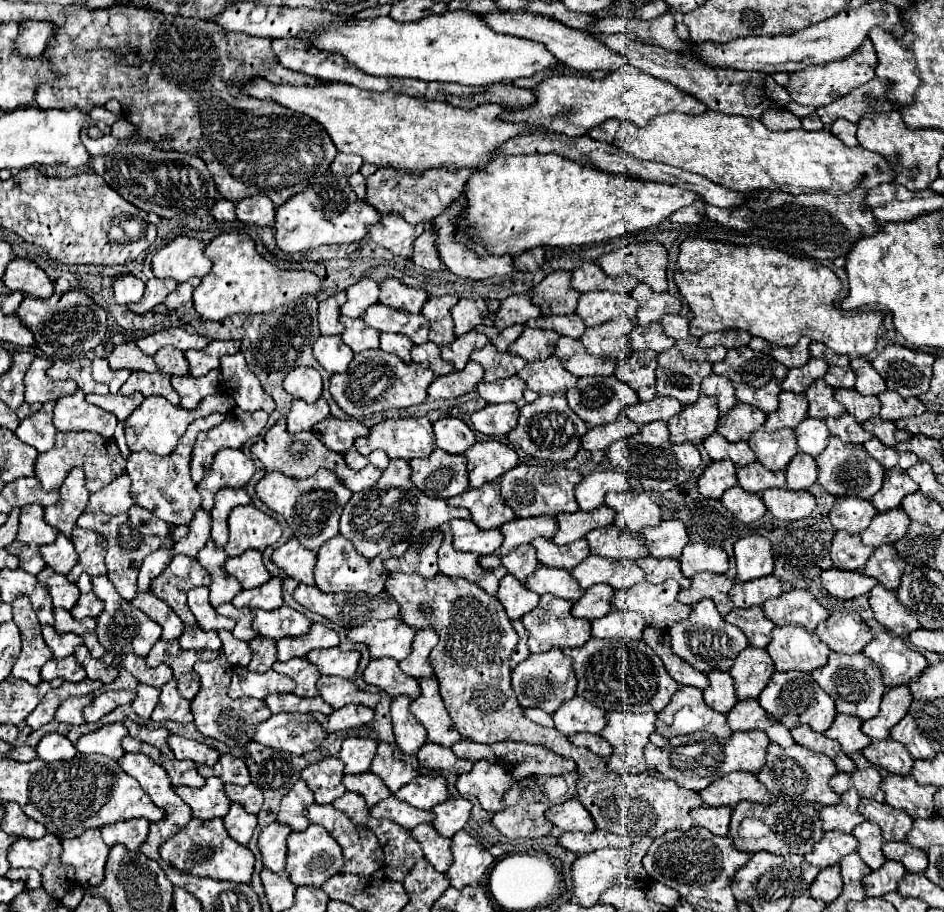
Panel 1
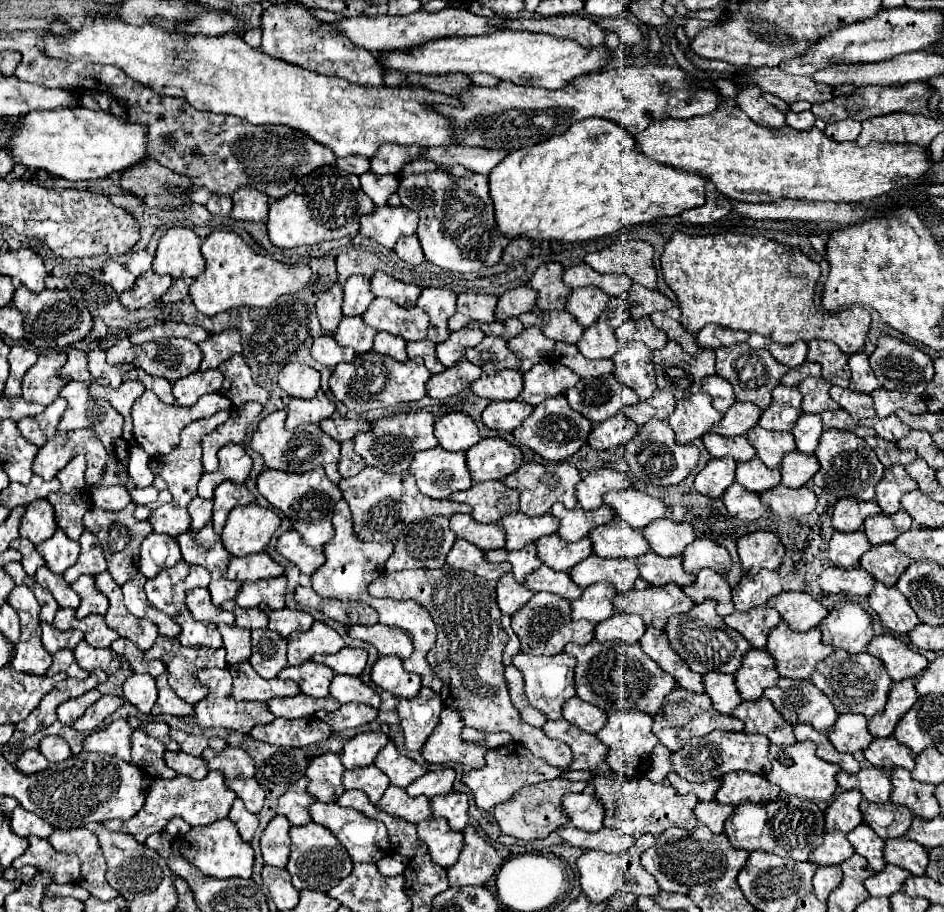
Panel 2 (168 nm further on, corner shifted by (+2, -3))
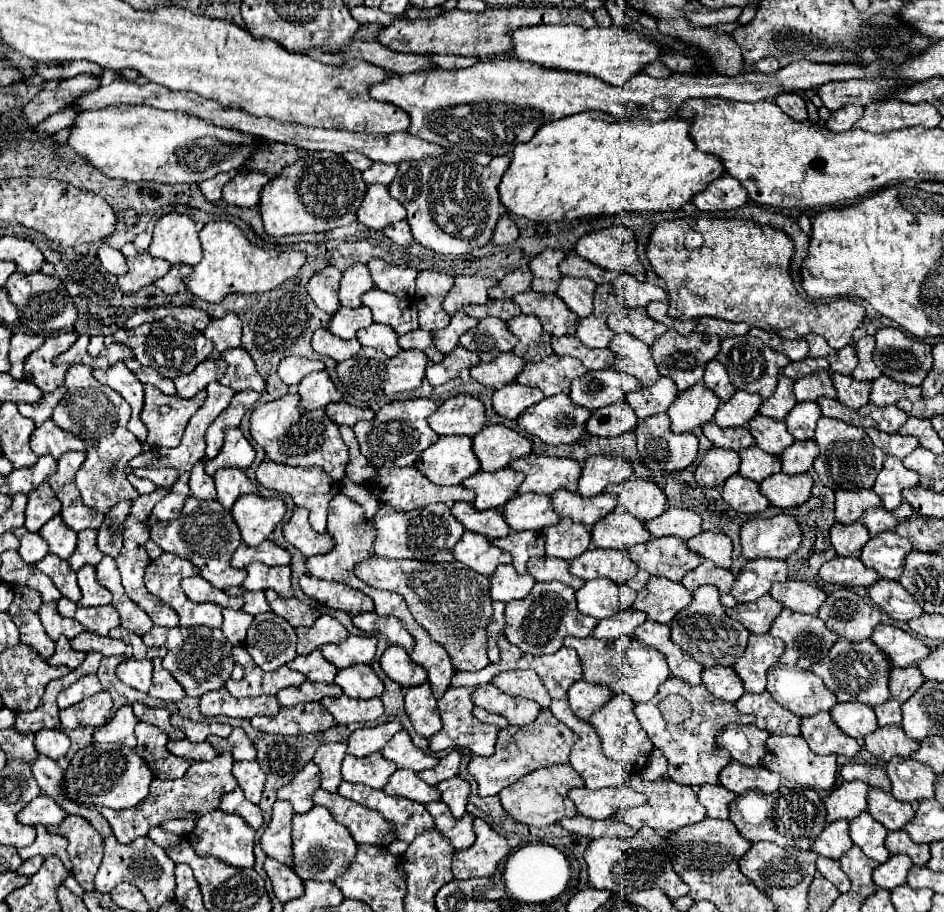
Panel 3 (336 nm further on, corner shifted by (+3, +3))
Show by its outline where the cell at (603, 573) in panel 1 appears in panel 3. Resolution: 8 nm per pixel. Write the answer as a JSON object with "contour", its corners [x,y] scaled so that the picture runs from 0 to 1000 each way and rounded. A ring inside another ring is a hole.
{"contour":[[[627,601],[604,616],[604,627],[617,636],[646,634],[653,640],[663,640],[672,634],[676,621],[667,614],[665,603]]]}

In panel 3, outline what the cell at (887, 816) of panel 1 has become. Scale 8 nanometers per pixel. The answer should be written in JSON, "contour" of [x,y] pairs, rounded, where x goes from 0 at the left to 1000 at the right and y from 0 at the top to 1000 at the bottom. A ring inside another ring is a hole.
{"contour":[[[922,864],[919,890],[943,912],[956,910],[968,897],[968,884],[964,879],[953,879],[945,871],[939,871],[930,864]]]}

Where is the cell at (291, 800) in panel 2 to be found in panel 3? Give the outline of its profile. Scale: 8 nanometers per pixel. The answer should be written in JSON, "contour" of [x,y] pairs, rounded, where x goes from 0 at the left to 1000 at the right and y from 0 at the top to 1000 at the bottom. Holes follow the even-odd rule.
{"contour":[[[328,836],[309,853],[307,860],[294,866],[294,877],[305,877],[311,886],[311,893],[322,893],[333,884],[331,871],[335,864],[339,864],[339,846],[337,840]]]}

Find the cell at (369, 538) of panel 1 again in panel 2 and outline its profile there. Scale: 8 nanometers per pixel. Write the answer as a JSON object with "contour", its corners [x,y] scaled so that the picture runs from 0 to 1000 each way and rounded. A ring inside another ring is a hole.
{"contour":[[[389,511],[382,515],[376,524],[368,524],[359,529],[359,535],[363,539],[363,546],[368,548],[378,586],[385,588],[382,592],[395,592],[395,594],[418,594],[425,586],[425,579],[433,575],[433,570],[442,570],[442,566],[480,566],[482,561],[499,561],[497,553],[484,553],[480,548],[459,548],[444,539],[440,533],[440,526],[433,518],[425,520],[410,520],[395,511]]]}

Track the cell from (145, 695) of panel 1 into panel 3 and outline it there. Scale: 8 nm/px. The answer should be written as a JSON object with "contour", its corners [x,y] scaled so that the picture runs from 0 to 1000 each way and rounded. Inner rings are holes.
{"contour":[[[136,721],[123,732],[123,741],[138,754],[157,759],[161,752],[161,726],[159,724],[142,724]]]}

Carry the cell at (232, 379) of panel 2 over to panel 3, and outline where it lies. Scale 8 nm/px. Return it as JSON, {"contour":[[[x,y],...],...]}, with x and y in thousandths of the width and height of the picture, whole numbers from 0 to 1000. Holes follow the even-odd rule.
{"contour":[[[258,382],[237,384],[235,393],[242,397],[242,406],[237,414],[233,414],[233,421],[244,423],[250,430],[256,430],[256,428],[278,430],[280,428],[280,417],[271,408],[269,397]]]}

